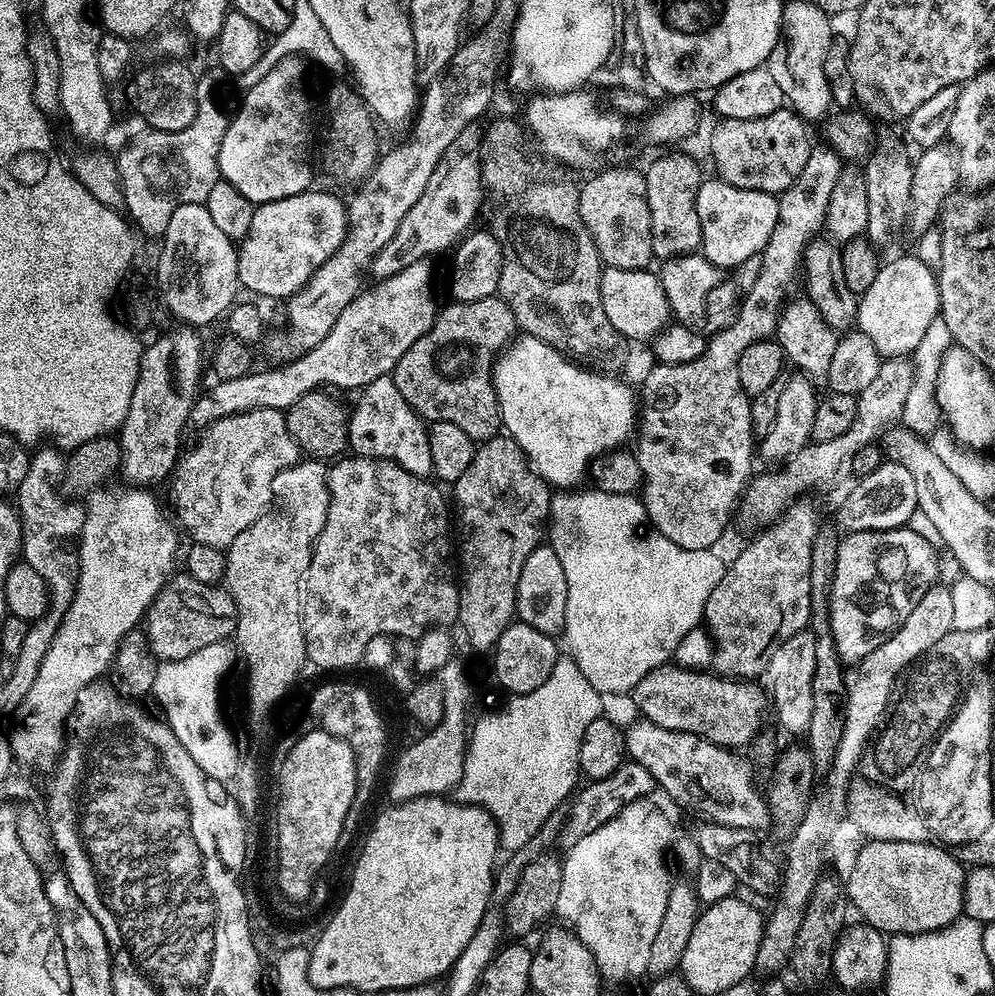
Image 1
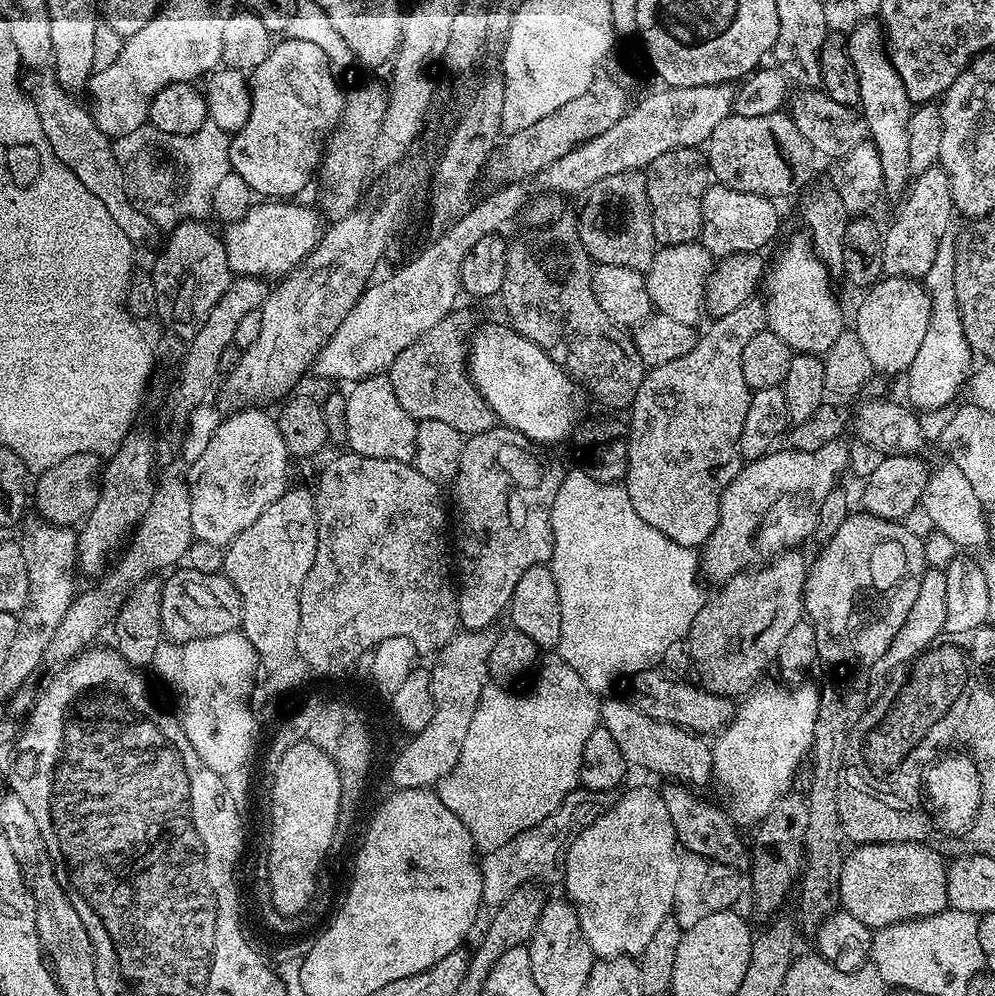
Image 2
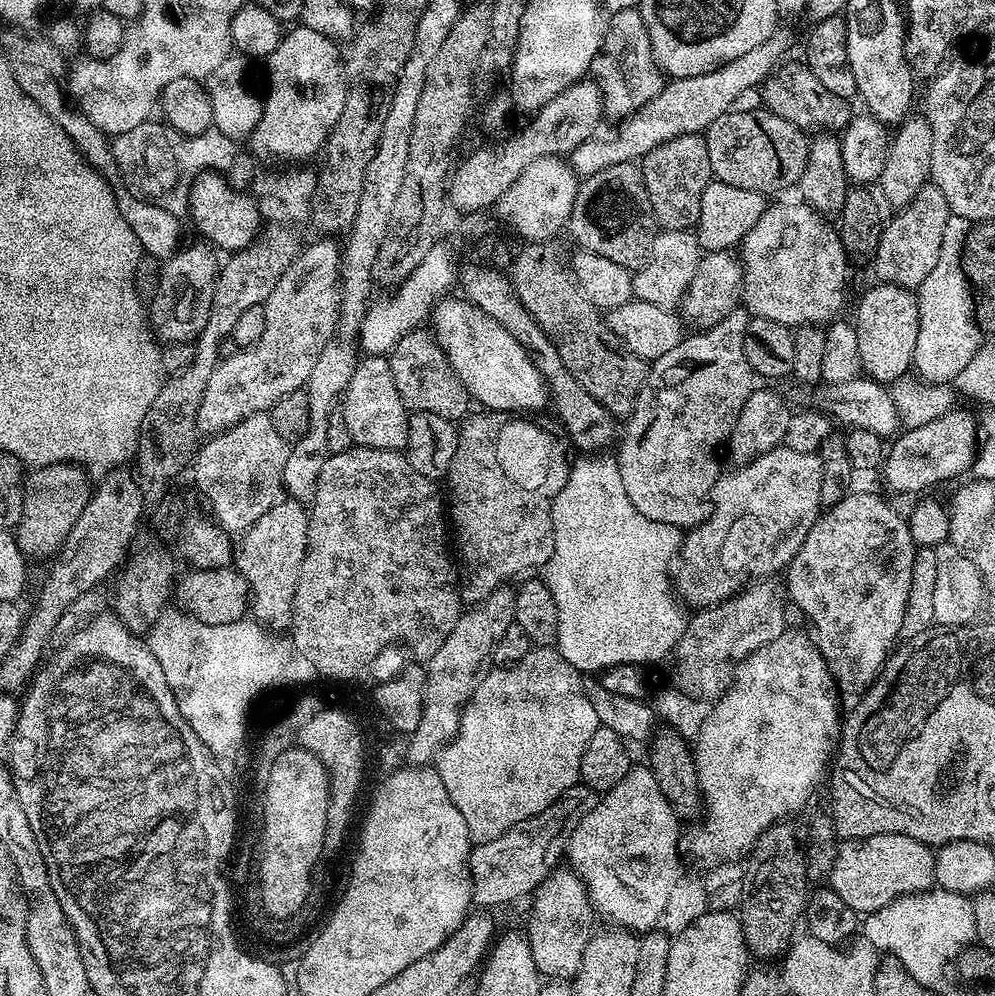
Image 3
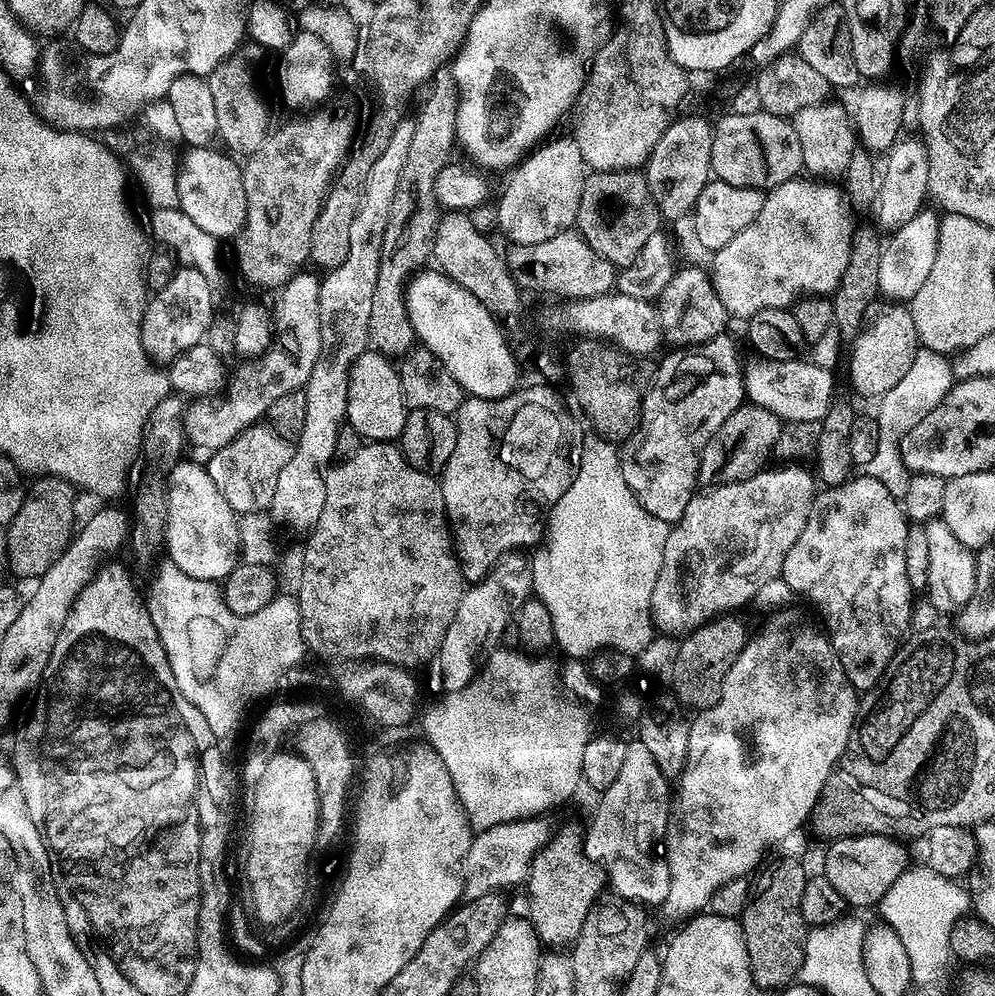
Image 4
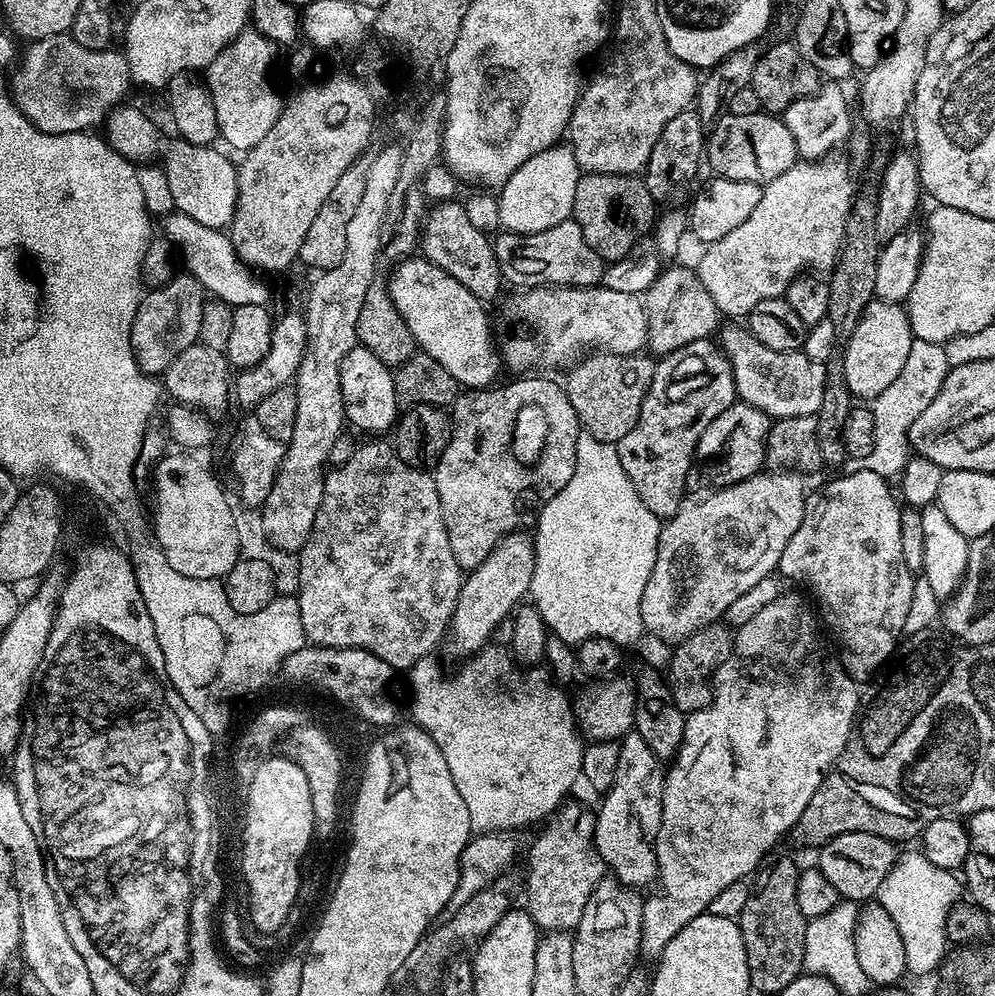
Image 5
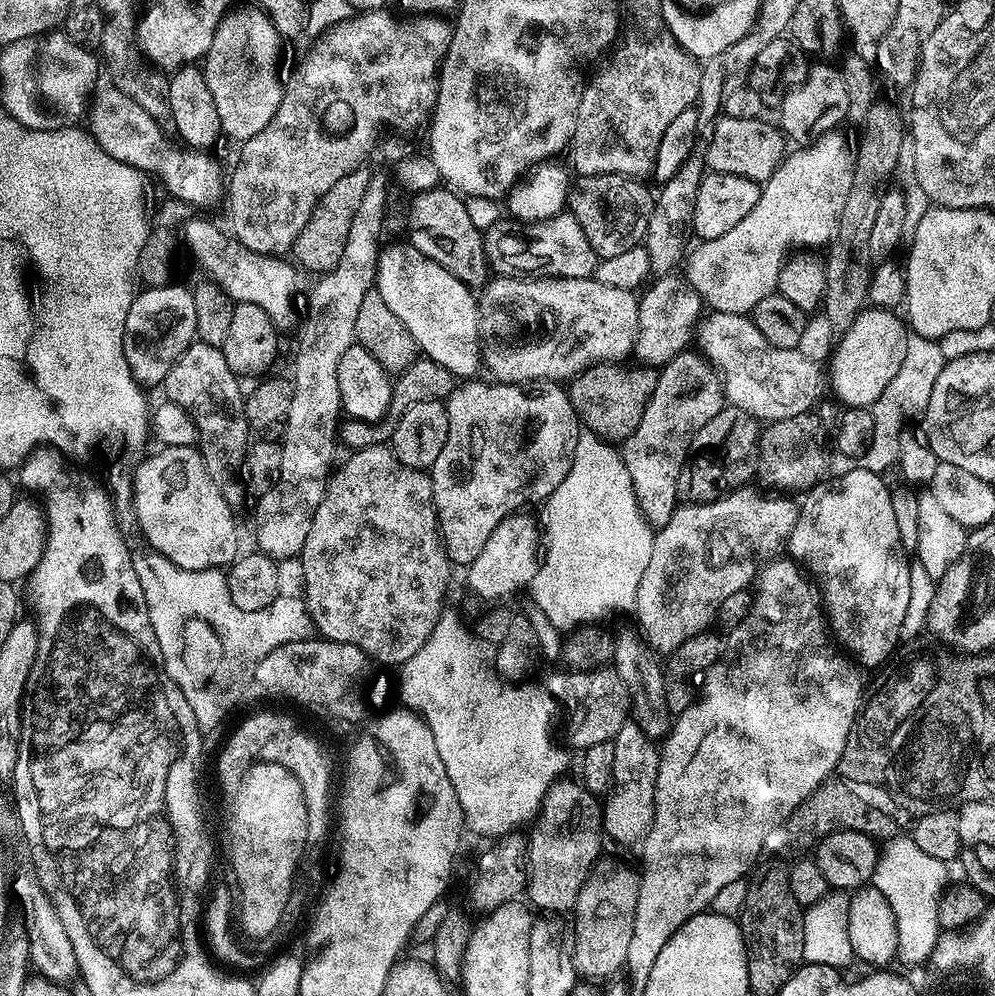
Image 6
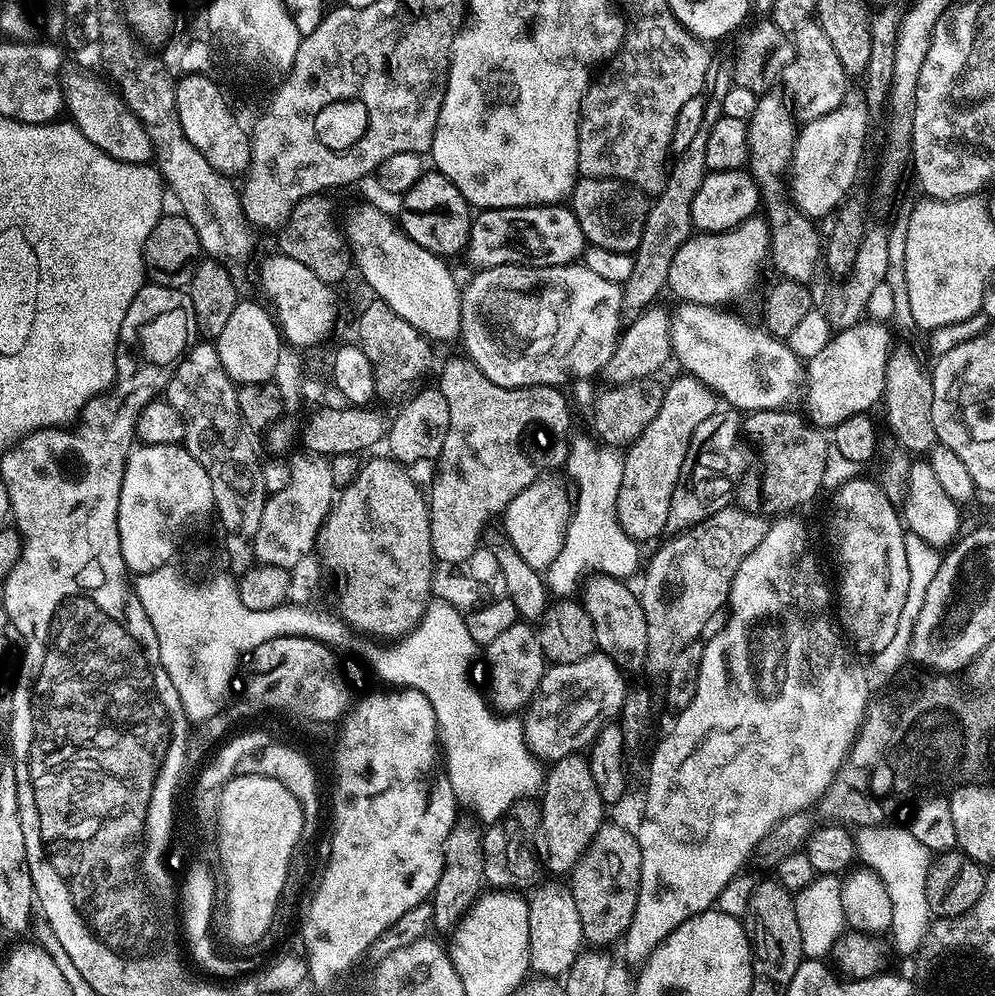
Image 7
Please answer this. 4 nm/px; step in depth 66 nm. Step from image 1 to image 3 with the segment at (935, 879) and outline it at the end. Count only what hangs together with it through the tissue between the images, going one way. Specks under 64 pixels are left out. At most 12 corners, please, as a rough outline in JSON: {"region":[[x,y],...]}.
{"region":[[906,834],[844,840],[830,887],[857,914],[933,887]]}

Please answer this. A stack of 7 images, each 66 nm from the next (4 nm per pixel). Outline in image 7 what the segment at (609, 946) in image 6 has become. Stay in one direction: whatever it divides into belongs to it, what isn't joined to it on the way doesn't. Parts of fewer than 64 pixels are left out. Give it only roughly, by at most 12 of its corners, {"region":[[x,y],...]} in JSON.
{"region":[[606,822],[570,873],[589,945],[623,941],[642,854]]}

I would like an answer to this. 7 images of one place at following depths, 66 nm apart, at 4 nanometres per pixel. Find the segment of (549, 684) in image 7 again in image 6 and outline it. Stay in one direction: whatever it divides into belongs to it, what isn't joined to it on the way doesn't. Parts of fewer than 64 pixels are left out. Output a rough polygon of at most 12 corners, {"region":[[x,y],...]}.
{"region":[[610,666],[551,676],[577,750],[614,740],[631,700]]}

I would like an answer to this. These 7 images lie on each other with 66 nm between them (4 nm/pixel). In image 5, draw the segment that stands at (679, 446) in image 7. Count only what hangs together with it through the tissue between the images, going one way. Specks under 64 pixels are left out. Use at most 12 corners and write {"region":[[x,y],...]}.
{"region":[[676,358],[616,445],[646,510],[685,503],[698,440],[737,403],[731,362]]}

